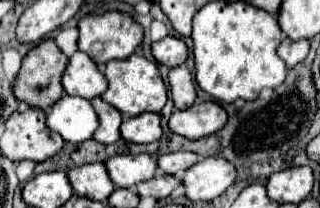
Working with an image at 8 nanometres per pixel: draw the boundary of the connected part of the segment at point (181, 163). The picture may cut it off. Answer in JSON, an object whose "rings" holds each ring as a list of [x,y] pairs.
{"rings":[[[172,152],[172,154],[162,154],[158,158],[158,168],[164,174],[174,174],[180,178],[196,162],[198,162],[198,156],[194,152]]]}

